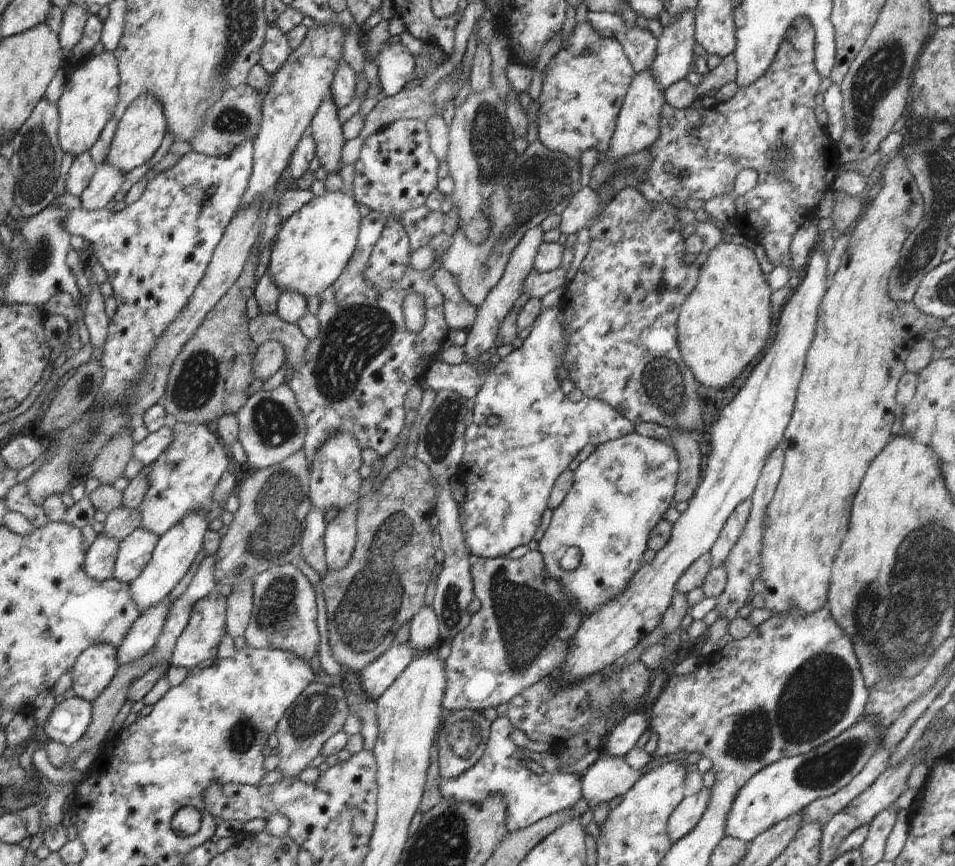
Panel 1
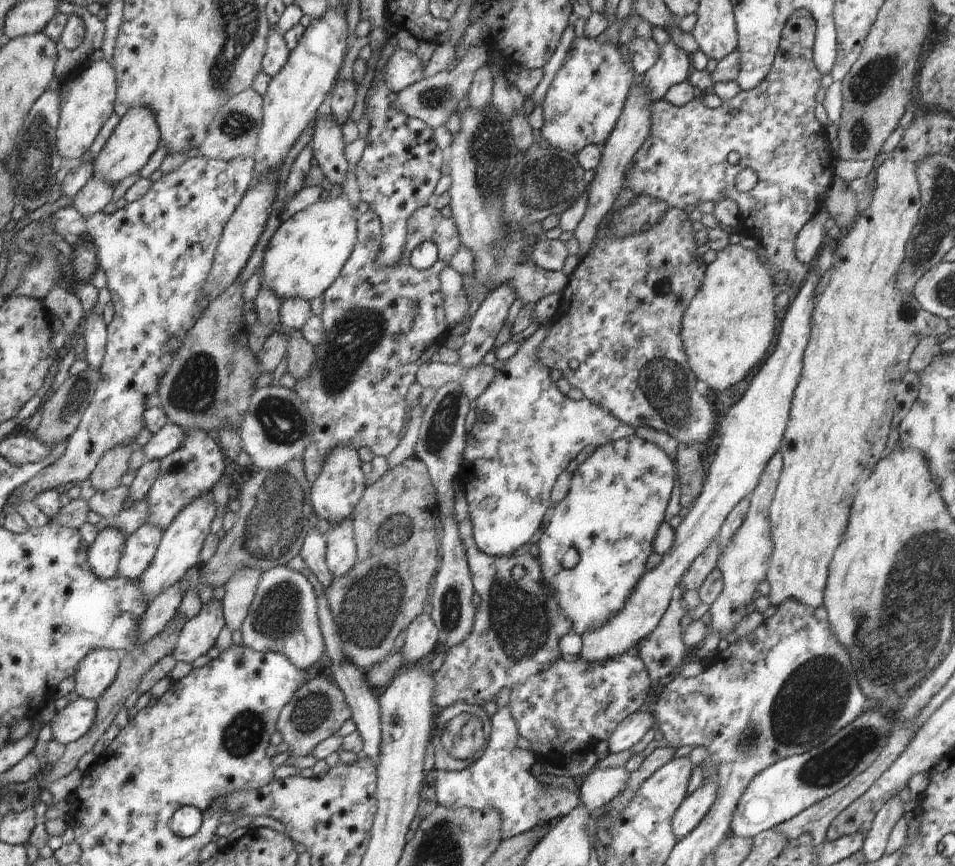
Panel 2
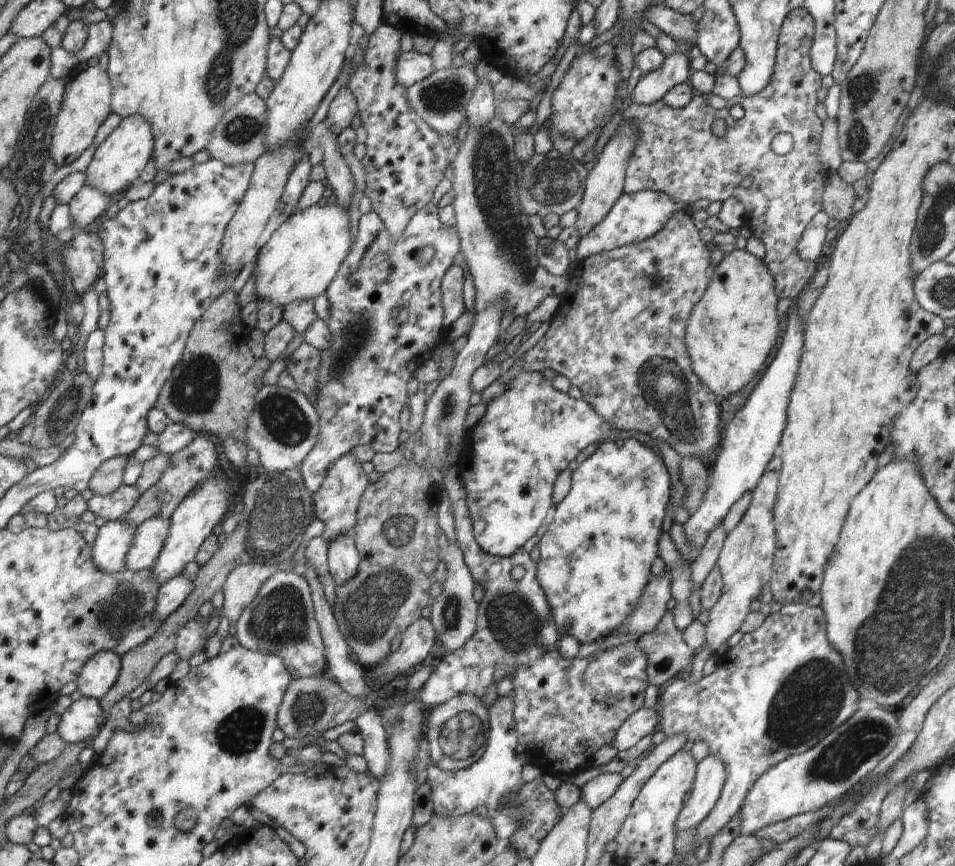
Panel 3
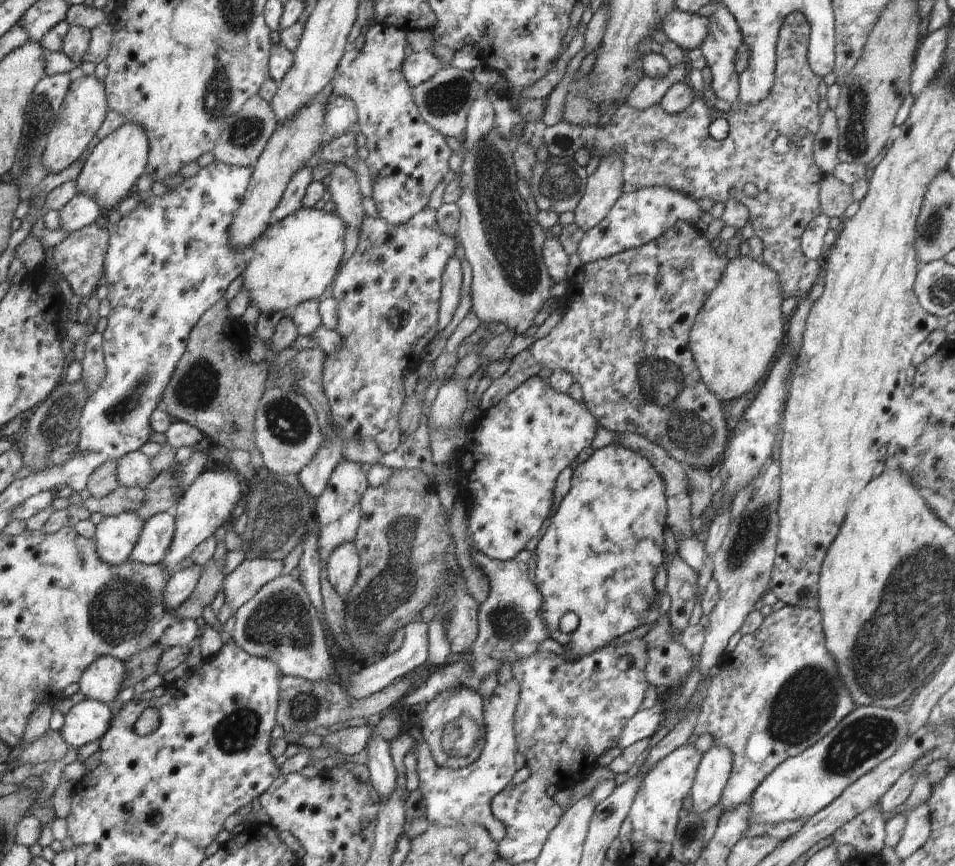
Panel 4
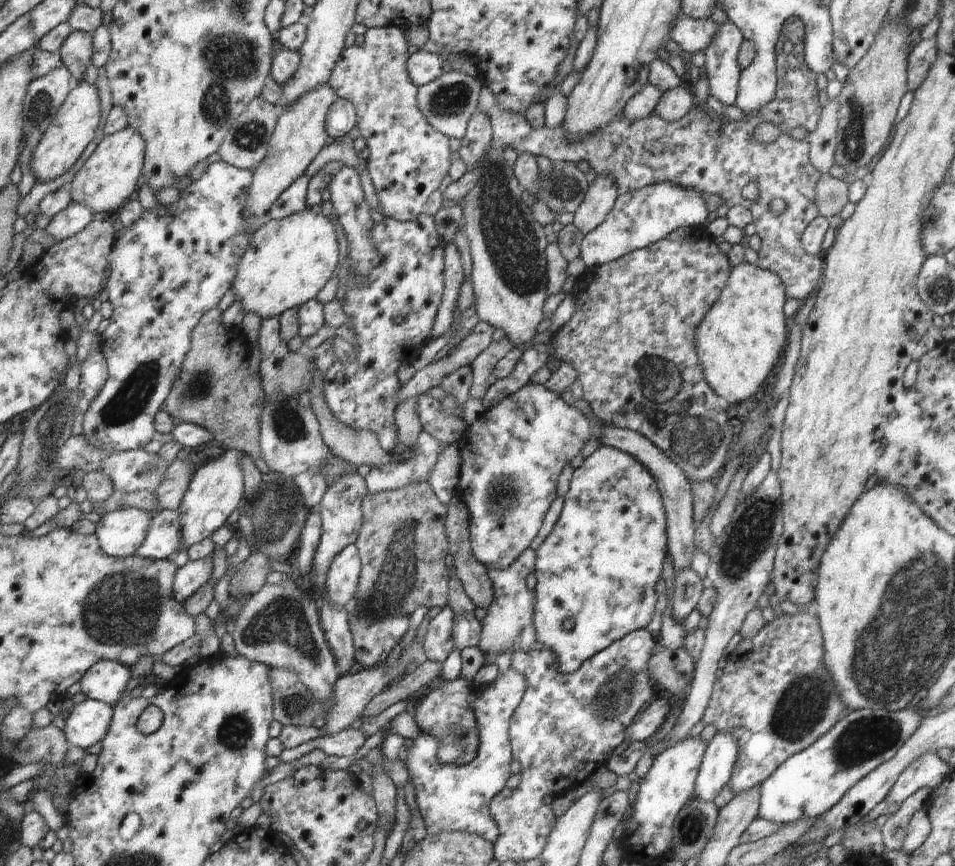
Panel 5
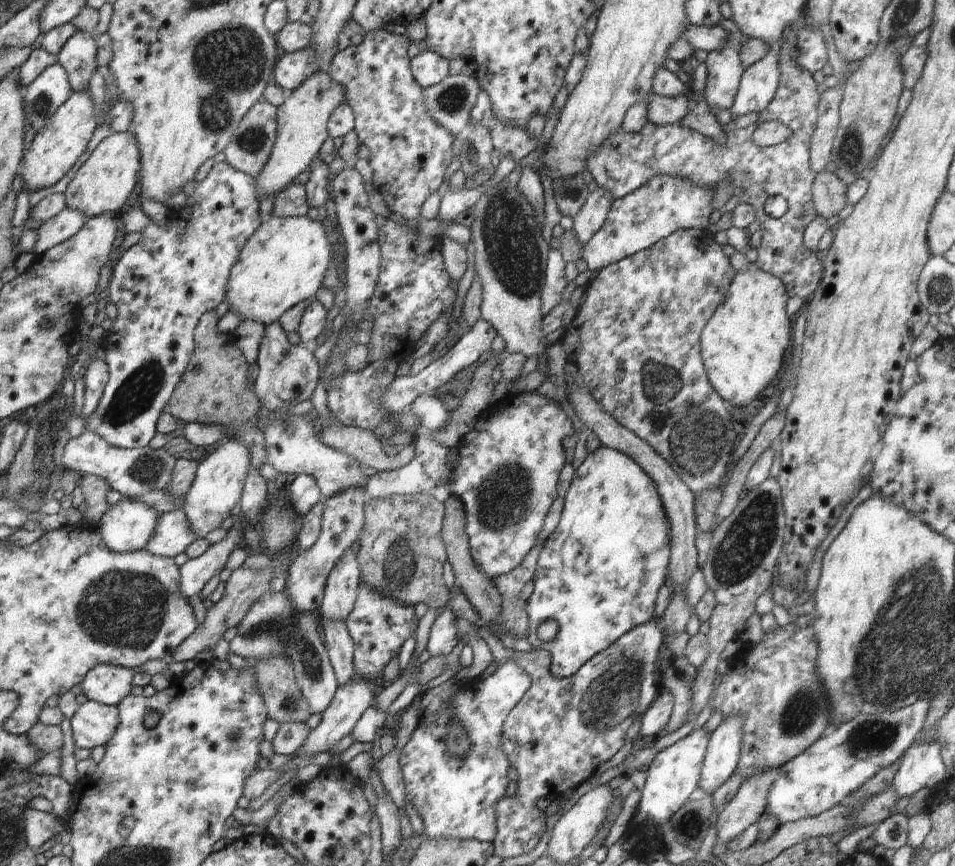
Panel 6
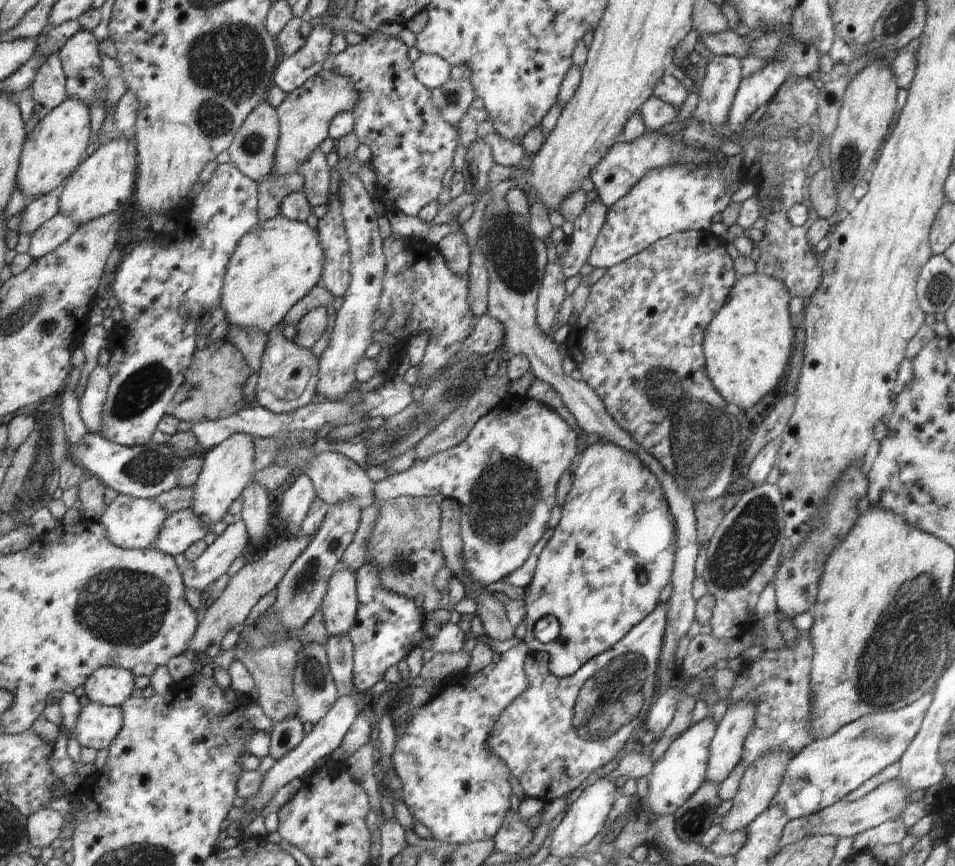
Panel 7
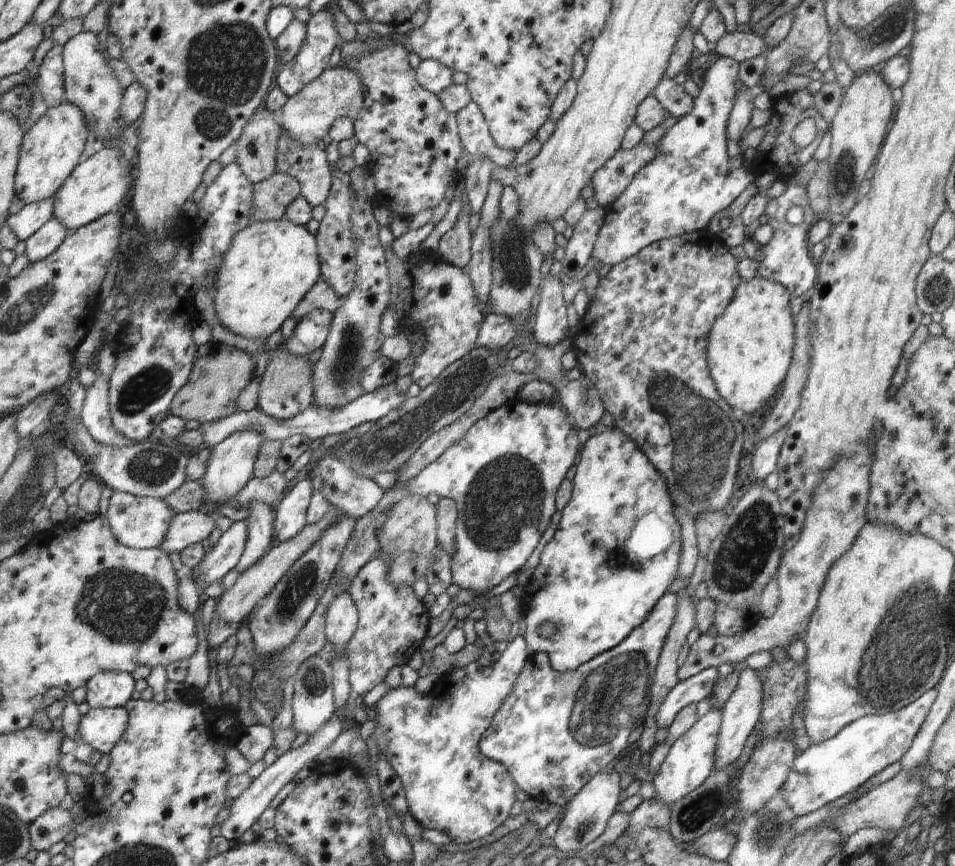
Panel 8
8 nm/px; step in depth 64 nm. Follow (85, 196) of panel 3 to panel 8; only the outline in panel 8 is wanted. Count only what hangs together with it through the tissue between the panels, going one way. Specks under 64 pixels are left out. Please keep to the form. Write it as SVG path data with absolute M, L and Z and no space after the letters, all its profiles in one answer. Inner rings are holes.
M51 218L38 232L25 240L24 256L28 258L30 264L48 258L64 242L69 232L66 226L62 226L62 222Z

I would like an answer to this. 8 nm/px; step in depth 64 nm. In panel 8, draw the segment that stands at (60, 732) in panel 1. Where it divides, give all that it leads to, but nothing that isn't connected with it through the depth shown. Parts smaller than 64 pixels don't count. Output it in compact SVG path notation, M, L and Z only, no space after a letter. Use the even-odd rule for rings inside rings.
M90 707L90 710L81 716L79 728L81 743L86 742L93 750L99 750L101 753L109 753L126 734L128 712L124 707Z

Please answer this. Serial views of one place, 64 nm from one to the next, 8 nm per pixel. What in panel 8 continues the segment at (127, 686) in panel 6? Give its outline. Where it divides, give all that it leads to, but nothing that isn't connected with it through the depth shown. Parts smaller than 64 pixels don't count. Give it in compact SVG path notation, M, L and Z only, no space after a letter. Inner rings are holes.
M99 672L86 683L86 702L92 708L123 707L132 698L135 680L123 672Z

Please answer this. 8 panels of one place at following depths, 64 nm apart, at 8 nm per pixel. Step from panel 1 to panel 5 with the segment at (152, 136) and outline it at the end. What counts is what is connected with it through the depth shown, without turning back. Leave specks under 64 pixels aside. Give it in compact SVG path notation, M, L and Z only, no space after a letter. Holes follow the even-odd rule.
M128 125L124 130L105 135L92 155L75 174L68 184L72 202L88 206L99 216L112 216L123 207L130 194L141 183L142 168L144 166L144 140L142 136Z

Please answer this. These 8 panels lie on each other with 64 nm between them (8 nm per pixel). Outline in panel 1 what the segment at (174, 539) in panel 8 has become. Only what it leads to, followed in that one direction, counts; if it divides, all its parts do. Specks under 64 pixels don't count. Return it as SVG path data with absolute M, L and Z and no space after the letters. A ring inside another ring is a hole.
M140 527L124 538L118 547L113 577L126 584L134 582L148 566L158 540L154 532Z

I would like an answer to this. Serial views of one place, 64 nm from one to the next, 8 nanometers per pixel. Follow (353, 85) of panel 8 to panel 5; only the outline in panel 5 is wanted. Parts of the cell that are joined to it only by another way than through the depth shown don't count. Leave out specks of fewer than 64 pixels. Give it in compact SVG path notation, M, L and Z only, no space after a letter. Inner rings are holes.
M329 82L302 94L296 102L290 102L279 111L276 128L269 140L268 152L260 162L260 166L252 175L252 186L248 190L244 222L250 226L250 232L256 232L260 226L269 220L270 206L297 178L300 178L318 152L325 146L328 134L326 132L326 115L330 106L338 100L337 94Z

